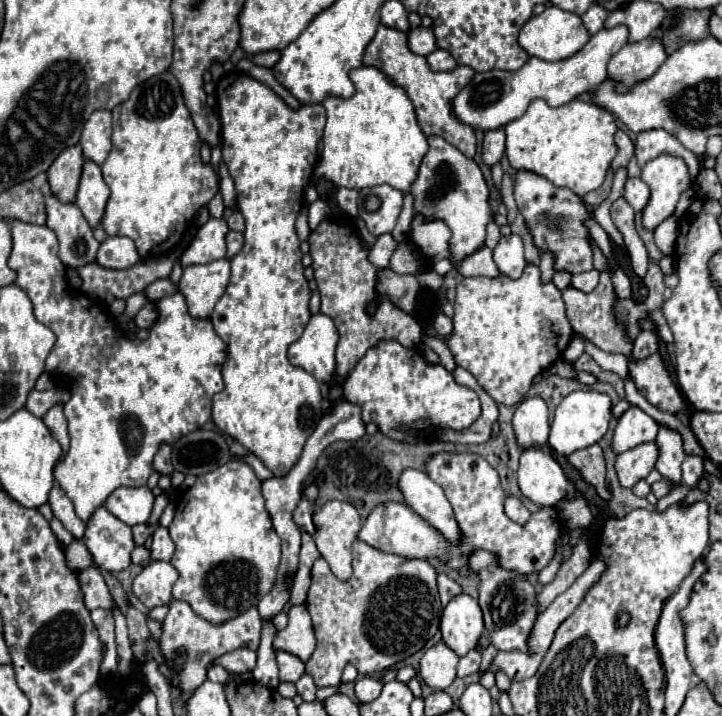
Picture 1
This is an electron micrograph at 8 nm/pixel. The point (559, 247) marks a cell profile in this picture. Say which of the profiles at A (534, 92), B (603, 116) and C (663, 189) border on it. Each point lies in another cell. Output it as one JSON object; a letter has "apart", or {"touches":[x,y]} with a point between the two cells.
{"A":"apart","B":{"touches":[551,181]},"C":"apart"}

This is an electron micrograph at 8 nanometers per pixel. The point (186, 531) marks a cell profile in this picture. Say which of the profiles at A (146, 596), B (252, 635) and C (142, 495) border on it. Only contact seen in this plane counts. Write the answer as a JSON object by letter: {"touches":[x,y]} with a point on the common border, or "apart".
{"A":{"touches":[176,578]},"B":{"touches":[204,618]},"C":"apart"}

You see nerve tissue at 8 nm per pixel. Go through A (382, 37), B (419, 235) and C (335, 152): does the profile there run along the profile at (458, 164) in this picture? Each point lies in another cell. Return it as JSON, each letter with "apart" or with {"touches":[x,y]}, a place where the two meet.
{"A":{"touches":[452,145]},"B":{"touches":[445,224]},"C":{"touches":[419,165]}}

